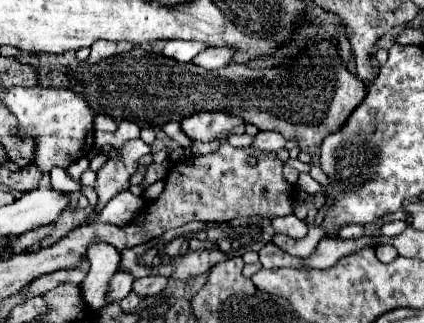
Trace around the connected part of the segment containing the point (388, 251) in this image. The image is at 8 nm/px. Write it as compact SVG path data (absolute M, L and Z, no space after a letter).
M378 245L378 247L376 247L376 257L378 257L382 263L390 263L390 261L394 261L394 259L398 257L398 251L396 251L396 247L392 247L392 245Z

